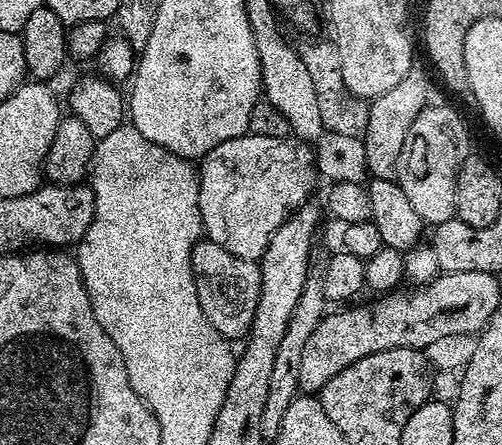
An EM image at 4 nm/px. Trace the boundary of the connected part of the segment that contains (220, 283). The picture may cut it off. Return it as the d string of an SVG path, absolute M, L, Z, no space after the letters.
M200 240L194 245L190 263L200 308L204 308L204 316L212 324L212 328L216 328L218 335L227 340L234 340L238 330L249 331L256 316L256 304L262 287L259 263L234 256L220 244L209 240Z

